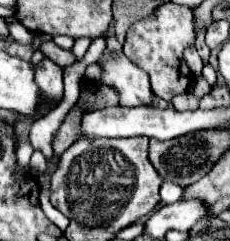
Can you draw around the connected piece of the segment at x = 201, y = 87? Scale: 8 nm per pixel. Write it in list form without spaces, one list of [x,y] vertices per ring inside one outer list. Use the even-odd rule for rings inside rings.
[[[200,74],[200,76],[196,76],[194,78],[194,82],[192,82],[192,86],[190,86],[190,92],[196,96],[196,98],[202,98],[204,94],[208,94],[212,90],[212,86],[206,82],[206,78]]]

